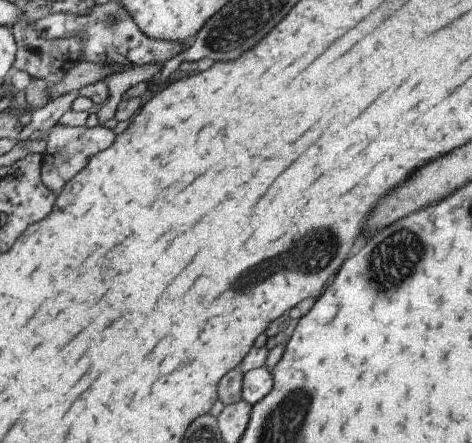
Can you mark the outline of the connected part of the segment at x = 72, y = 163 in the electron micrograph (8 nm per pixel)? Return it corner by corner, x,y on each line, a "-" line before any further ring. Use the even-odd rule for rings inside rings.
54,124
49,129
47,144
41,155
41,182
52,190
54,195
58,195
64,183
72,179
80,171
88,160
99,151
106,149
115,138
111,129
103,126
58,126

